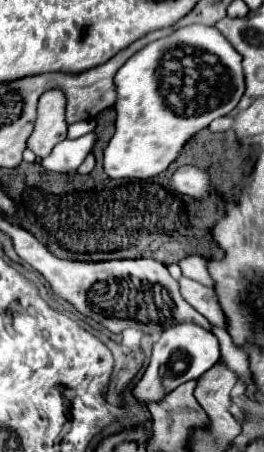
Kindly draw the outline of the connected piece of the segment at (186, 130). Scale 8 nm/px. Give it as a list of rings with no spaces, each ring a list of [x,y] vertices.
[[[186,26],[174,30],[170,36],[160,38],[132,56],[114,76],[118,100],[116,110],[116,132],[104,150],[104,170],[110,178],[130,178],[130,180],[148,180],[162,174],[180,154],[184,144],[208,128],[212,120],[230,114],[240,96],[244,94],[244,76],[242,76],[242,56],[236,48],[212,26]]]

